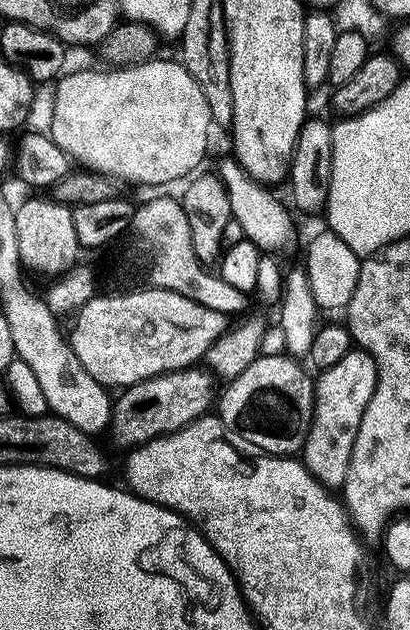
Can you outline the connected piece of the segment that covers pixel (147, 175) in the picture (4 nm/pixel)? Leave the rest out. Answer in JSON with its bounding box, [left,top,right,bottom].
[49,61,211,186]

